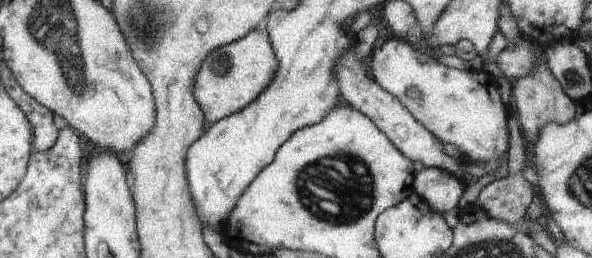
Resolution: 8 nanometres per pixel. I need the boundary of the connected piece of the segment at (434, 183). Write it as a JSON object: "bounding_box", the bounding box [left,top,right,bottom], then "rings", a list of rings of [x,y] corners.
{"bounding_box":[413,168,465,214],"rings":[[[424,168],[415,174],[413,190],[422,201],[439,214],[456,209],[465,192],[464,185],[453,175],[436,168]]]}

